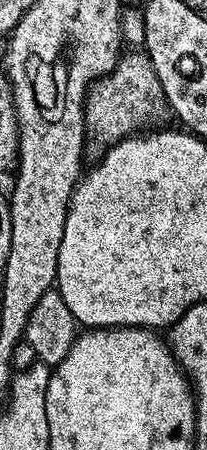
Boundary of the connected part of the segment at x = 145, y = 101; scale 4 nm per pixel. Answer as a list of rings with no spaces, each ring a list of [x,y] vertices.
[[[138,49],[126,54],[119,58],[118,64],[103,79],[97,79],[86,93],[86,137],[99,149],[110,147],[127,135],[135,134],[139,130],[138,123],[146,123],[167,110],[166,98],[154,66],[150,64],[149,55]]]

